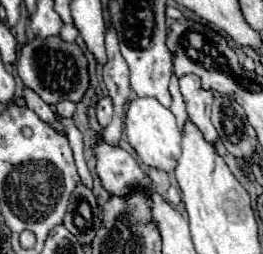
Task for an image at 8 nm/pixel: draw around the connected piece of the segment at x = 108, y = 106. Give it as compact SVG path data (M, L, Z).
M104 96L98 104L96 104L96 118L100 122L102 128L106 128L112 120L112 100L108 96Z

